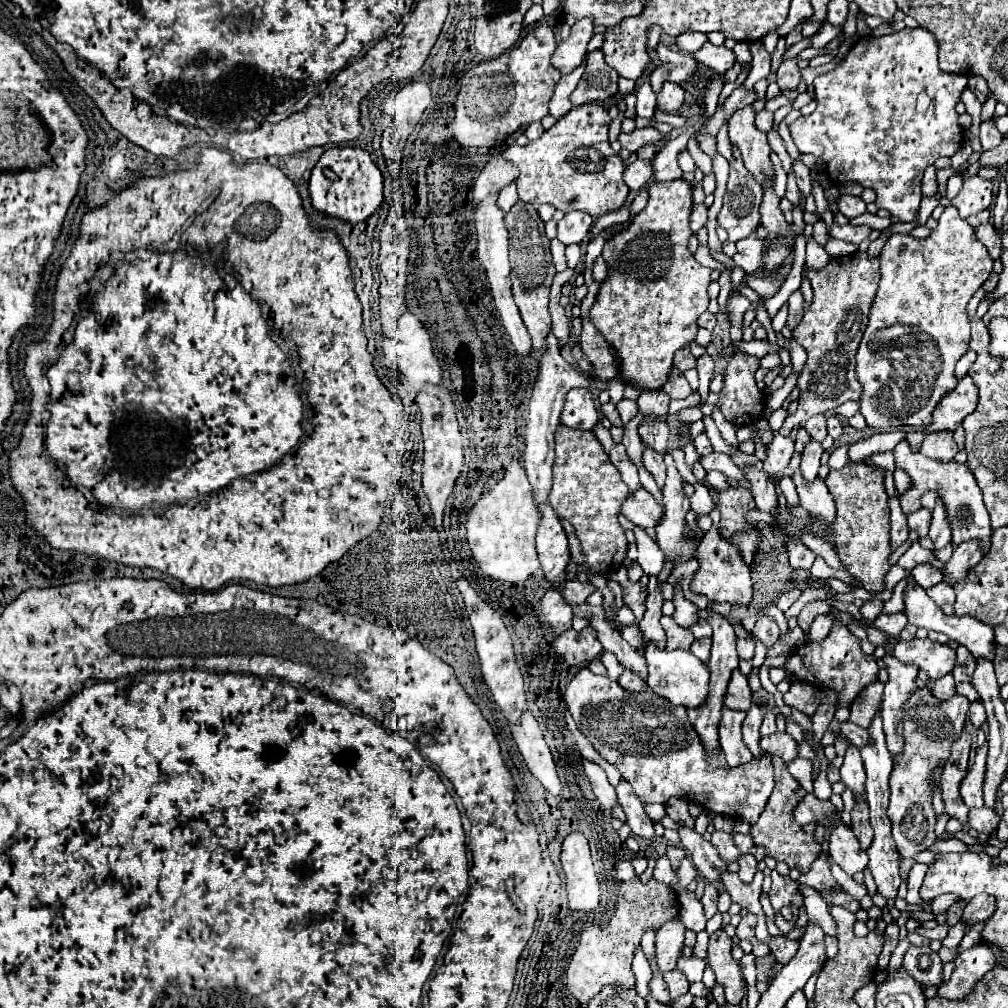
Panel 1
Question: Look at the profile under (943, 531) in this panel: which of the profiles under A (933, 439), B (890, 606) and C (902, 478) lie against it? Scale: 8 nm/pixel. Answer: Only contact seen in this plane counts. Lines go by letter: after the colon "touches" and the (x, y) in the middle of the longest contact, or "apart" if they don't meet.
A: apart
B: apart
C: apart

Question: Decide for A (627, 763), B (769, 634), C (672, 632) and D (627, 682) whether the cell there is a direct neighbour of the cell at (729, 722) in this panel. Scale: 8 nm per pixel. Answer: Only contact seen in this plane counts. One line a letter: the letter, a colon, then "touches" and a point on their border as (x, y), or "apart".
A: touches (727, 762)
B: apart
C: apart
D: apart

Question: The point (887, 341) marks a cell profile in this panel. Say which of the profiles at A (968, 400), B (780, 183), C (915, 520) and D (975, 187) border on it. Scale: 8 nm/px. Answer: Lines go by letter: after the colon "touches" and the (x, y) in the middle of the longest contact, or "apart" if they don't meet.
A: touches (940, 403)
B: apart
C: apart
D: touches (958, 212)

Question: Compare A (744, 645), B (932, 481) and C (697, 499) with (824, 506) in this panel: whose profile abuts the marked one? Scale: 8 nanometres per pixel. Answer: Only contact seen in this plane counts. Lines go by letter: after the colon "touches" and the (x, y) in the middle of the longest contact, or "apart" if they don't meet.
A: apart
B: apart
C: apart

